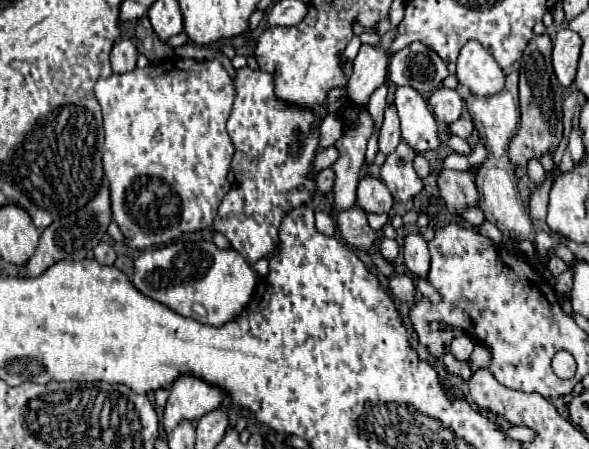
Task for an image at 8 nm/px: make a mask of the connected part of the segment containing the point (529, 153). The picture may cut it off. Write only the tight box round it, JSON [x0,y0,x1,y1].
[510,34,562,166]

